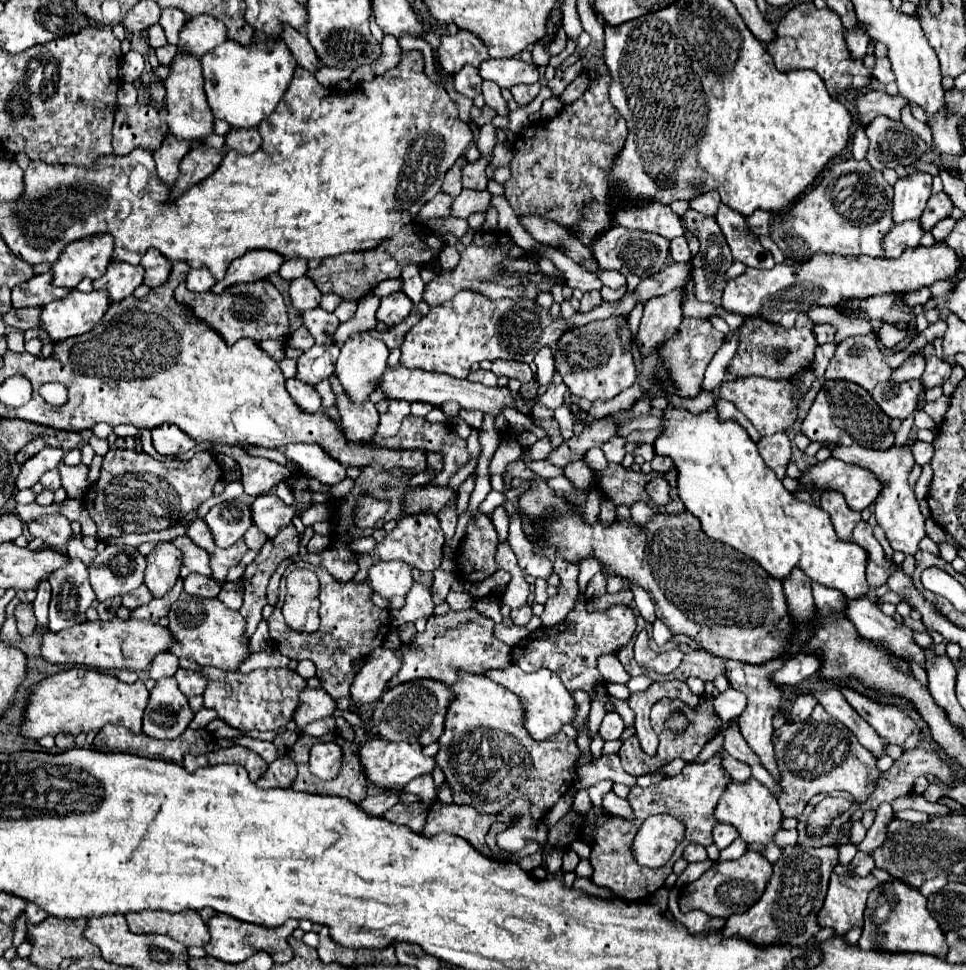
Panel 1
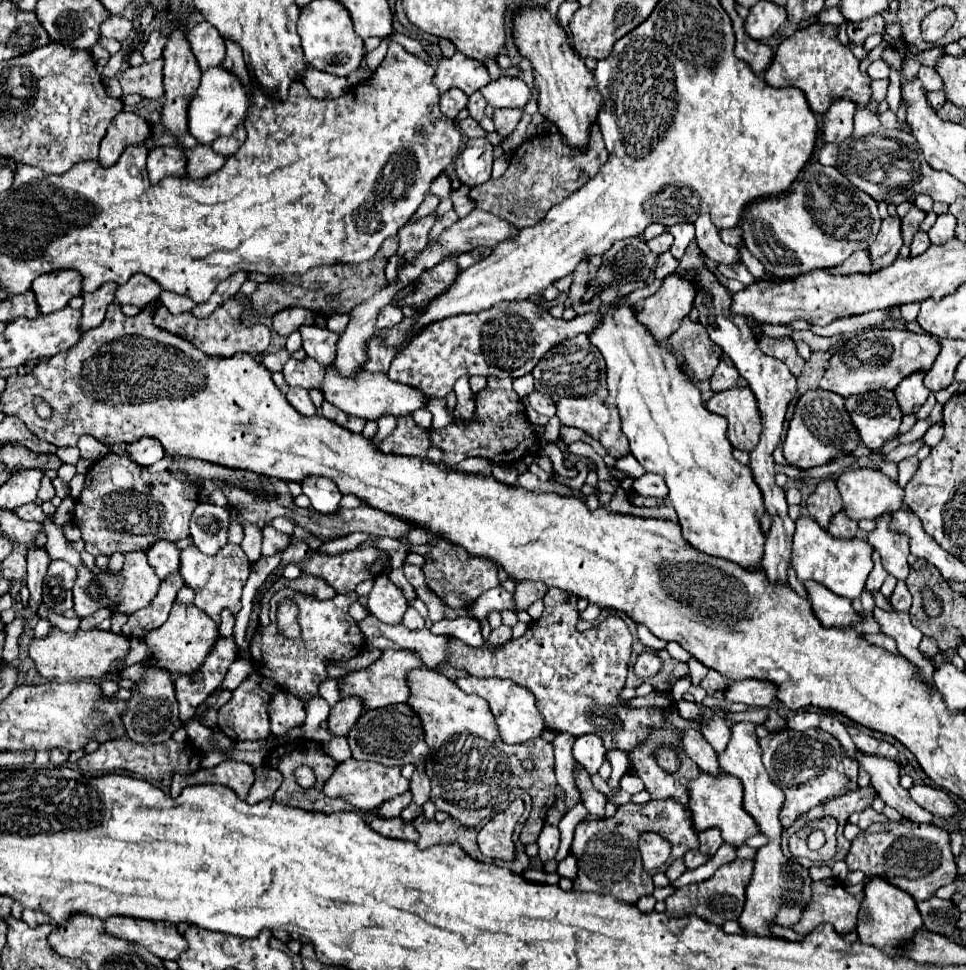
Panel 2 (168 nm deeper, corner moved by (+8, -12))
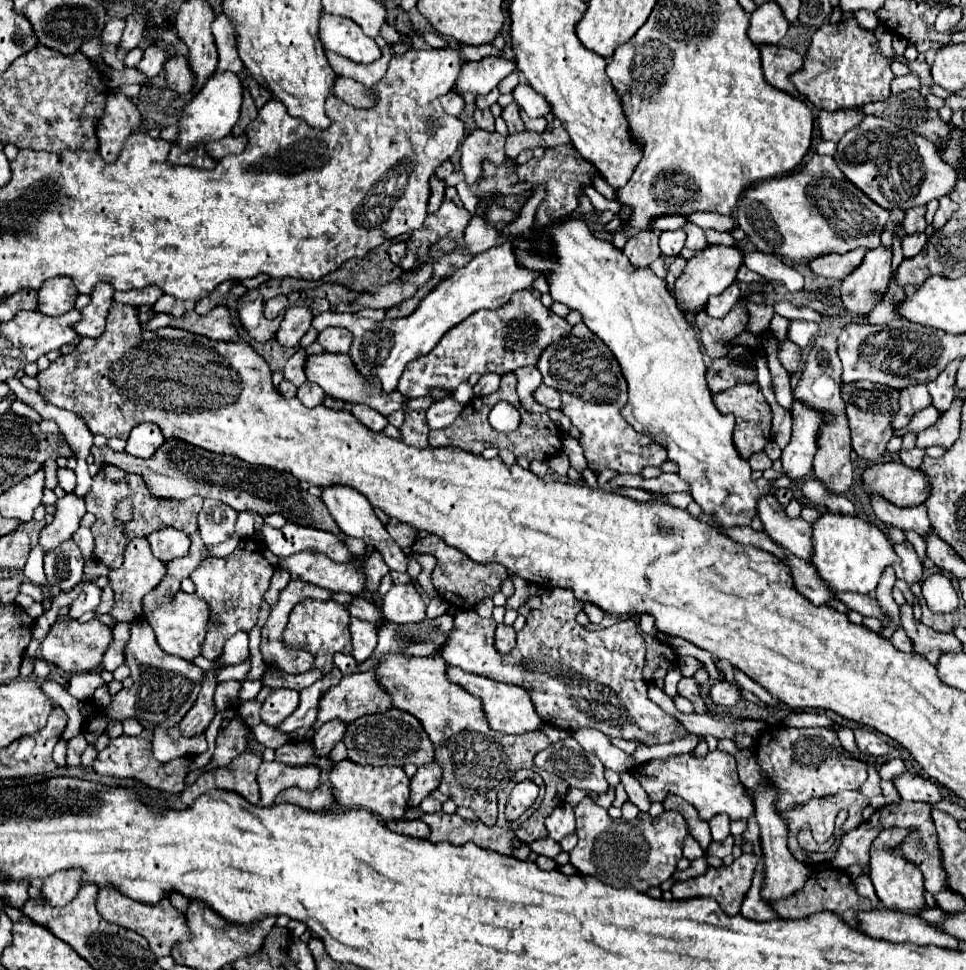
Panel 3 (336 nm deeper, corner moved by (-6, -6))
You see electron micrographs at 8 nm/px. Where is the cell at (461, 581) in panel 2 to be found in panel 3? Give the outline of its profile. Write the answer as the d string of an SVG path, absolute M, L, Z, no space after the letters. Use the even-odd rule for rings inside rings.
M425 535L421 539L417 539L413 543L413 553L431 553L437 559L437 567L431 573L431 583L435 585L437 593L449 601L449 605L453 605L455 609L471 609L475 607L481 599L493 597L499 589L501 583L507 579L507 569L499 563L493 565L481 565L471 561L467 555L463 555L459 549L449 547L443 539L439 539L437 535Z

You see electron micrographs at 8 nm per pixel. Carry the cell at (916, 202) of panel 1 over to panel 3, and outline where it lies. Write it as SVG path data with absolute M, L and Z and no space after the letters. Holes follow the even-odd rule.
M877 247L863 257L863 265L841 283L841 303L847 311L867 317L883 299L891 277L891 249Z

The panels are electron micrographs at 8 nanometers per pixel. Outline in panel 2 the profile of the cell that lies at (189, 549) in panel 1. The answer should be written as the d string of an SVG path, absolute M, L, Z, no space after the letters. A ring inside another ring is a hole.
M157 541L147 549L149 563L155 567L159 579L167 579L173 573L179 573L179 549L175 543Z

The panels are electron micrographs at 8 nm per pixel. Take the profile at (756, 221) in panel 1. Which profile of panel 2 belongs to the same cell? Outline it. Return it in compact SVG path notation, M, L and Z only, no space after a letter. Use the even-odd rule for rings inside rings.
M733 227L733 229L723 229L721 231L721 239L723 243L727 245L733 245L733 247L743 247L743 239L741 239L741 227Z

